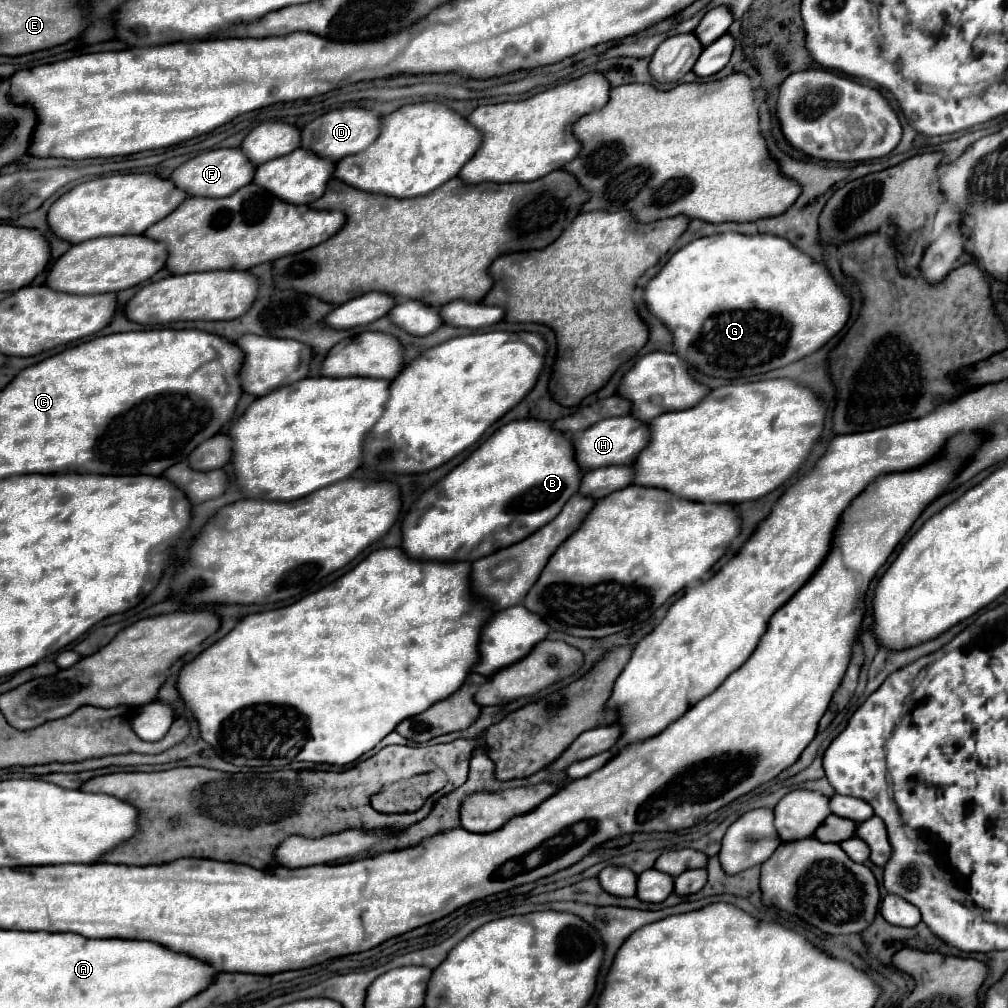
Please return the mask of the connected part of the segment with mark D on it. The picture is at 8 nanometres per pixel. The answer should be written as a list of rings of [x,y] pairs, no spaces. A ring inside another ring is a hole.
[[[341,108],[309,122],[301,130],[301,148],[317,154],[319,158],[329,158],[333,162],[339,162],[339,158],[345,158],[347,154],[357,154],[359,150],[371,146],[371,142],[375,142],[375,138],[379,136],[379,130],[381,130],[381,118],[375,112],[363,108]]]

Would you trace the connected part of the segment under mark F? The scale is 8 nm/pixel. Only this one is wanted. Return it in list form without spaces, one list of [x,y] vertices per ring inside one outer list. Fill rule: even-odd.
[[[219,148],[219,150],[209,150],[203,152],[187,162],[183,162],[179,168],[173,170],[171,180],[175,180],[175,186],[179,186],[179,190],[183,190],[189,196],[211,196],[211,198],[219,198],[219,196],[227,196],[233,194],[235,190],[251,184],[253,174],[255,174],[255,166],[251,162],[247,162],[249,158],[239,150],[239,148]]]

